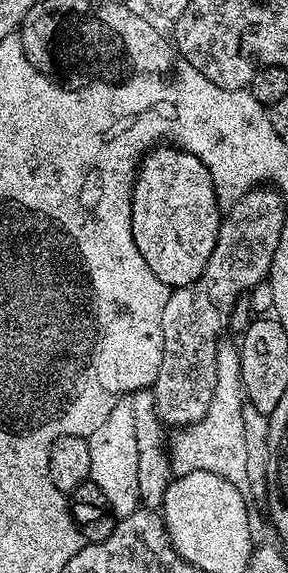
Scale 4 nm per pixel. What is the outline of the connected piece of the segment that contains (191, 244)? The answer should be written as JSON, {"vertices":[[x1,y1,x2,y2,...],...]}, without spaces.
{"vertices":[[158,144,142,158,141,165,137,171,137,178,133,181,131,236,135,236,135,248,139,248,139,256,143,256,143,260,147,260,147,268,151,268,151,272,155,272,155,276,159,276,159,280,163,284,167,284,171,288,176,288,179,286,186,286,195,280,199,280,203,268,207,268,207,260,211,260,211,252,215,252,215,240,219,236,222,217,223,211,221,207,217,205,217,193,213,187,211,172,207,172,203,160,199,160,191,152,178,150,177,147,172,144]]}

